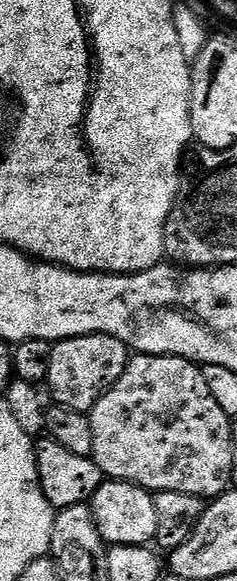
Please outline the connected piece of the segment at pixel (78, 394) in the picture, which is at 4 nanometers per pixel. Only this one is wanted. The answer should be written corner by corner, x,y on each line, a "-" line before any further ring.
80,335
74,339
60,340
51,353
47,384
56,406
92,411
100,399
123,377
131,358
130,348
110,335

